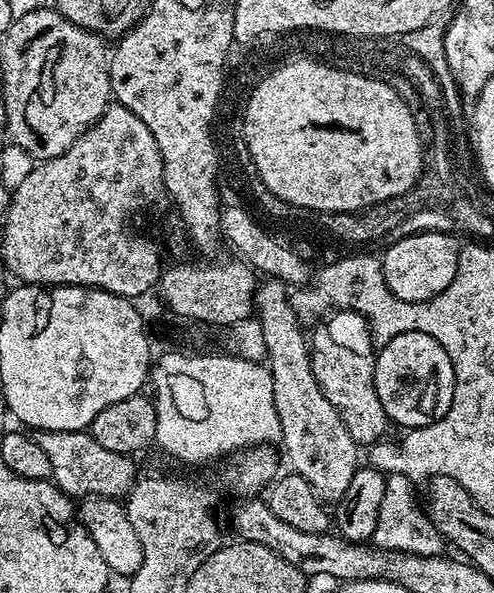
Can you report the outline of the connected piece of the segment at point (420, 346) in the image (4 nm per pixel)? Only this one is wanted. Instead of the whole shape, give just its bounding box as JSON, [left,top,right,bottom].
[373,331,455,429]

